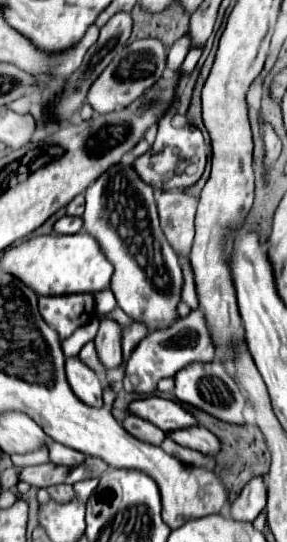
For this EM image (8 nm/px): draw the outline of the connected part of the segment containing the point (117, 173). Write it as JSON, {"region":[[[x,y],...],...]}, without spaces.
{"region":[[[131,154],[123,156],[119,164],[113,164],[85,190],[87,208],[83,214],[83,228],[95,236],[99,246],[105,250],[105,256],[115,266],[111,290],[119,308],[129,318],[145,322],[153,332],[167,328],[177,320],[175,308],[179,304],[183,274],[179,272],[177,254],[161,230],[153,186],[139,178],[133,160]]]}

